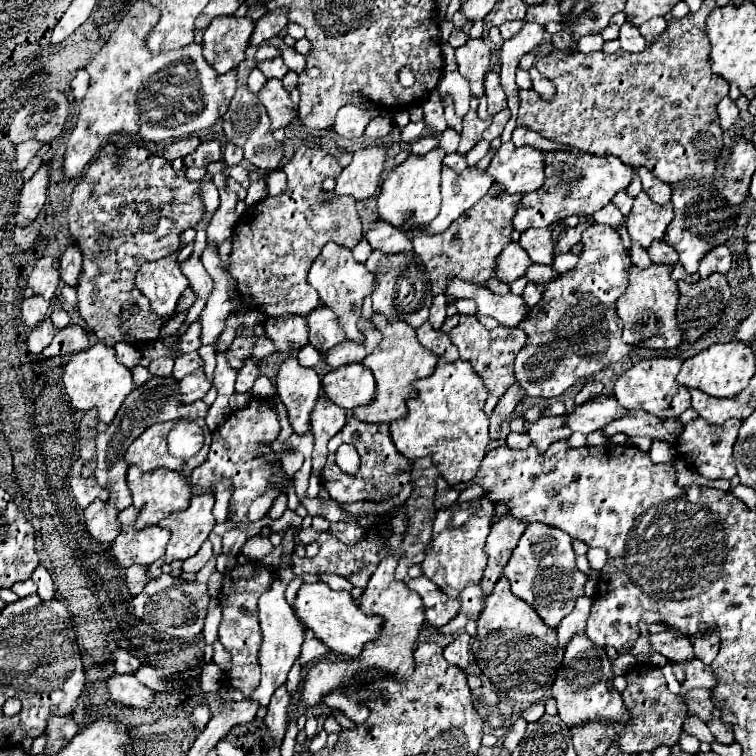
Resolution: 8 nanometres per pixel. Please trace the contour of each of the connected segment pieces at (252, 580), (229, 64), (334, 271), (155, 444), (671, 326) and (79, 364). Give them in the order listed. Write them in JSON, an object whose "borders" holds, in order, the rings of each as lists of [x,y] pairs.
{"borders":[[[[247,563],[236,566],[224,576],[220,606],[222,606],[222,622],[220,622],[220,642],[230,654],[230,666],[224,670],[224,682],[232,690],[240,690],[246,698],[256,690],[260,682],[260,664],[258,664],[258,648],[260,648],[260,624],[258,624],[258,598],[262,590],[268,590],[268,582],[272,582],[272,572],[260,564]]],[[[218,16],[204,30],[204,58],[218,72],[224,74],[236,68],[244,60],[244,50],[248,48],[248,38],[254,24],[248,16]]],[[[328,242],[322,252],[318,254],[318,258],[314,260],[310,272],[308,272],[308,282],[314,286],[314,290],[320,294],[320,300],[324,306],[328,306],[336,316],[338,316],[338,322],[346,334],[346,340],[350,342],[362,342],[364,336],[362,332],[358,330],[356,322],[358,322],[358,316],[360,316],[360,308],[362,308],[362,298],[366,294],[372,292],[372,272],[366,270],[364,264],[356,262],[352,258],[352,252],[340,244],[334,244],[334,242]]],[[[200,418],[198,422],[203,430],[204,446],[200,448],[198,454],[194,454],[188,460],[176,460],[170,456],[166,448],[166,436],[172,430],[174,422],[162,422],[150,426],[144,434],[140,434],[124,454],[124,460],[128,466],[138,466],[142,472],[152,472],[156,468],[170,468],[170,470],[194,470],[200,462],[206,460],[208,448],[210,448],[210,430],[204,420]]],[[[652,264],[648,268],[630,266],[630,284],[616,302],[616,312],[624,322],[624,342],[640,348],[674,348],[682,340],[682,332],[676,322],[678,286],[670,276],[672,266]]],[[[96,342],[92,348],[74,354],[70,358],[70,362],[64,367],[62,380],[68,396],[74,402],[74,406],[78,410],[98,408],[98,420],[106,422],[106,424],[112,422],[112,418],[118,412],[124,396],[130,394],[134,388],[130,370],[114,358],[114,348],[106,346],[104,342]]]]}

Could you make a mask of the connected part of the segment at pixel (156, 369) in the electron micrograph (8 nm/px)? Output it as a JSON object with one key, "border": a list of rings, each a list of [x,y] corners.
{"border":[[[158,358],[150,362],[148,370],[150,374],[170,374],[172,366],[174,366],[174,358]]]}

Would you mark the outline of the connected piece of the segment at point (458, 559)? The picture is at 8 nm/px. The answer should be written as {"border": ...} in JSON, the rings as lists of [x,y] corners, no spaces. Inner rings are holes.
{"border":[[[478,486],[464,490],[450,508],[440,510],[436,514],[436,520],[432,524],[432,542],[426,546],[426,558],[422,560],[420,568],[422,568],[424,576],[428,576],[432,582],[436,582],[438,588],[446,596],[456,598],[460,594],[460,590],[464,590],[466,586],[480,582],[482,572],[484,572],[484,562],[486,562],[484,542],[490,532],[492,514],[494,514],[494,506],[488,498],[484,498],[484,488],[478,488]],[[466,506],[476,506],[476,508],[472,510],[470,518],[462,526],[454,528],[452,526],[454,510],[466,510]]]}

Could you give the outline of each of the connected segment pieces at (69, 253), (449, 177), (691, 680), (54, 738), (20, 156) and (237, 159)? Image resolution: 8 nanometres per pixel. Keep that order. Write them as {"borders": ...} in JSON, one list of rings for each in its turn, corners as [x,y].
{"borders":[[[[68,246],[66,252],[62,254],[62,260],[60,260],[60,278],[76,288],[78,286],[78,278],[80,278],[80,272],[82,272],[82,254],[78,250],[78,246]]],[[[442,166],[442,208],[438,218],[422,226],[420,232],[444,232],[460,214],[464,214],[464,210],[472,208],[490,190],[490,186],[492,178],[486,178],[484,170],[478,170],[476,166],[466,168],[462,174],[456,174],[448,166]]],[[[692,658],[688,662],[672,662],[672,666],[680,666],[686,672],[686,678],[682,682],[682,690],[692,690],[692,688],[710,688],[716,684],[714,674],[710,672],[710,668],[700,662],[698,658]]],[[[52,716],[48,718],[48,726],[46,726],[46,748],[44,754],[54,754],[56,750],[60,750],[60,746],[64,746],[64,742],[72,740],[72,734],[76,734],[76,722],[72,720],[72,716]]],[[[26,140],[24,144],[16,146],[16,164],[18,164],[18,170],[24,170],[24,166],[28,166],[24,158],[28,158],[28,162],[30,162],[36,156],[36,152],[40,150],[40,146],[42,144],[36,142],[36,140]]],[[[226,144],[224,150],[222,150],[222,156],[224,156],[226,166],[236,166],[236,164],[240,164],[244,160],[242,150],[236,144]]]]}

